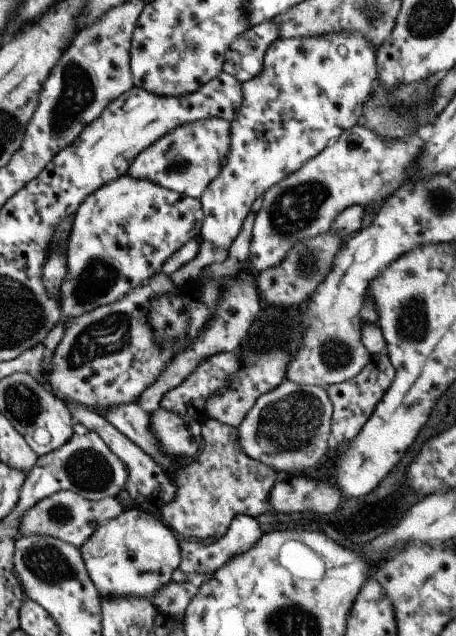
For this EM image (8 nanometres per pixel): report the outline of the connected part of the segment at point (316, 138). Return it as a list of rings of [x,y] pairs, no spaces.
[[[331,32],[331,34],[323,34],[323,36],[311,36],[311,38],[280,38],[275,39],[269,48],[264,52],[262,58],[263,68],[257,76],[251,80],[242,81],[241,83],[241,106],[233,118],[233,122],[229,123],[229,152],[227,152],[227,160],[221,168],[221,172],[211,180],[207,188],[201,193],[198,198],[202,208],[202,223],[199,230],[199,239],[207,240],[216,247],[227,250],[231,242],[237,236],[241,229],[241,224],[245,220],[245,216],[251,210],[251,204],[255,198],[259,198],[273,184],[277,184],[283,177],[295,172],[304,162],[319,154],[323,148],[334,141],[343,131],[351,128],[353,125],[359,124],[361,117],[361,106],[369,96],[376,77],[376,56],[371,48],[371,44],[359,34],[359,32]]]

